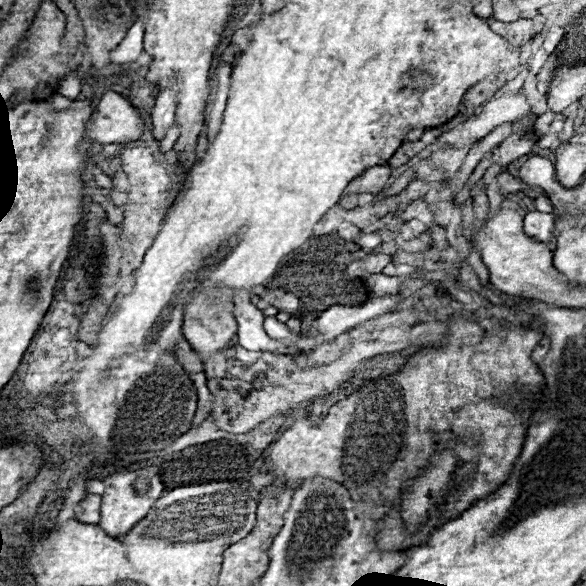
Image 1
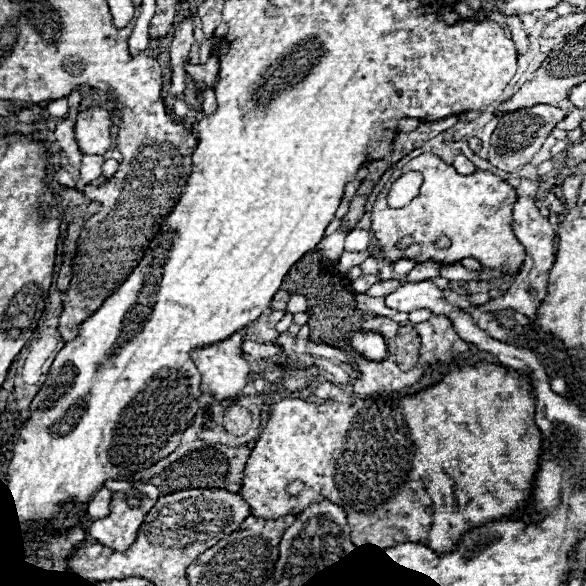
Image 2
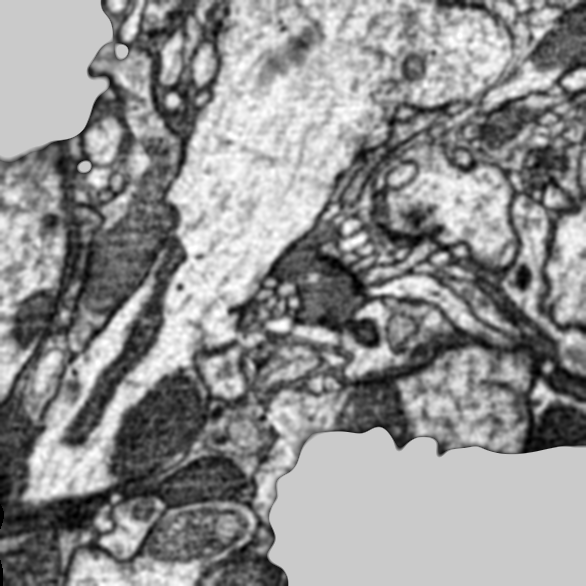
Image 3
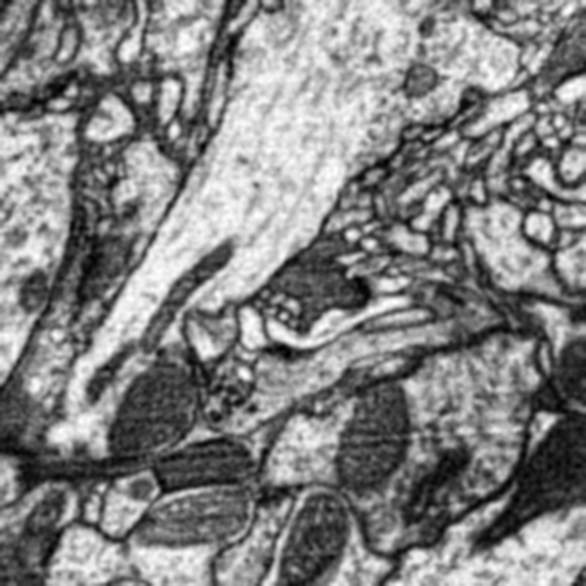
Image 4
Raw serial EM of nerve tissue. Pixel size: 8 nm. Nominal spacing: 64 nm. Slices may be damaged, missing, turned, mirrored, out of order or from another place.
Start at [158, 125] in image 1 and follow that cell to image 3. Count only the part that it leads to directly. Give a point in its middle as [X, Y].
[171, 56]

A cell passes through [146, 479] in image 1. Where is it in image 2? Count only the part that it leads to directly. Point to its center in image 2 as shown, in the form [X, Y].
[119, 531]

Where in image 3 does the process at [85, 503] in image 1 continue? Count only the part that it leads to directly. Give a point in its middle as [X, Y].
[102, 520]

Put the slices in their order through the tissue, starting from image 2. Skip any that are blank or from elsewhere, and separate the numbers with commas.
2, 3, 4, 1

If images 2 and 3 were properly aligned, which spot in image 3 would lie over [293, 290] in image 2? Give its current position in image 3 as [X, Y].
[287, 277]

